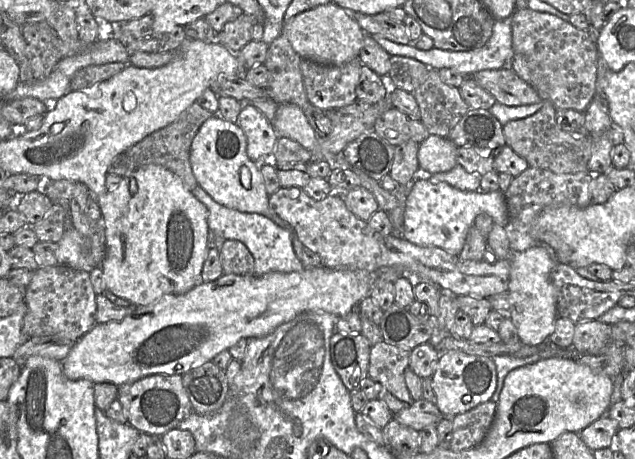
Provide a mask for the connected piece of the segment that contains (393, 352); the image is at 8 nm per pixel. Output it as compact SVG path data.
M381 341L370 348L368 377L379 384L378 400L396 414L412 405L404 375L410 352Z

